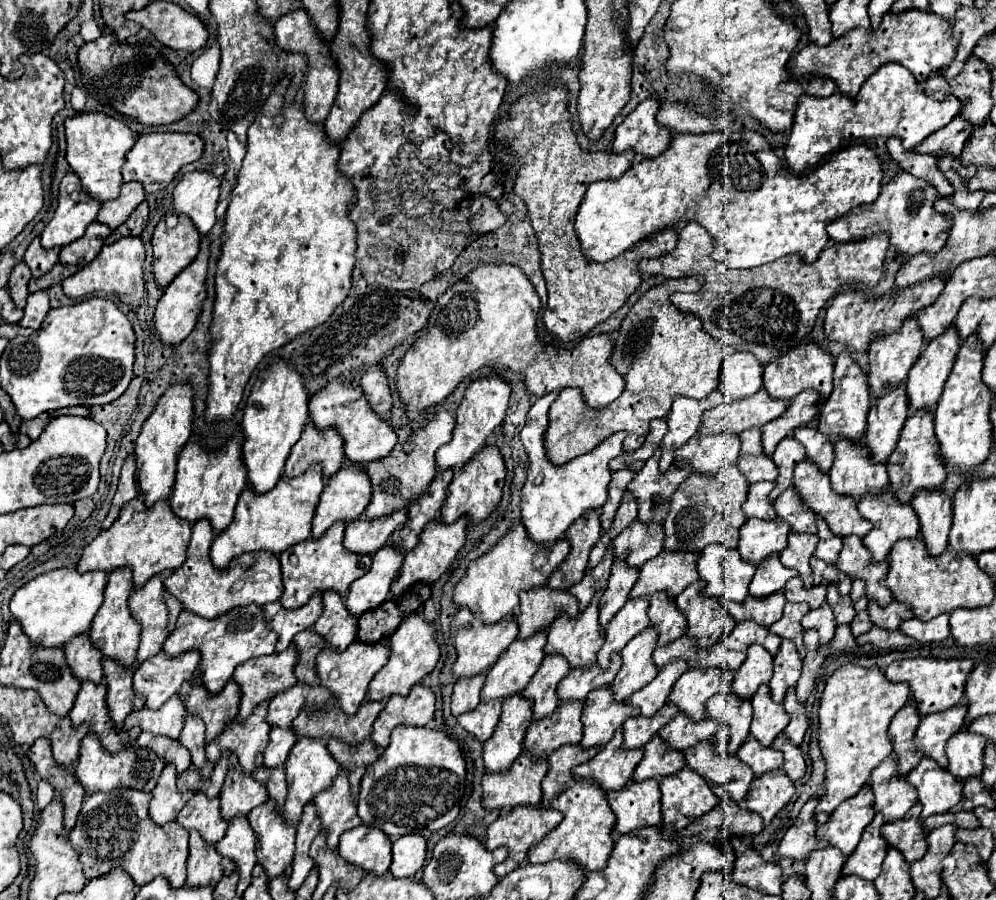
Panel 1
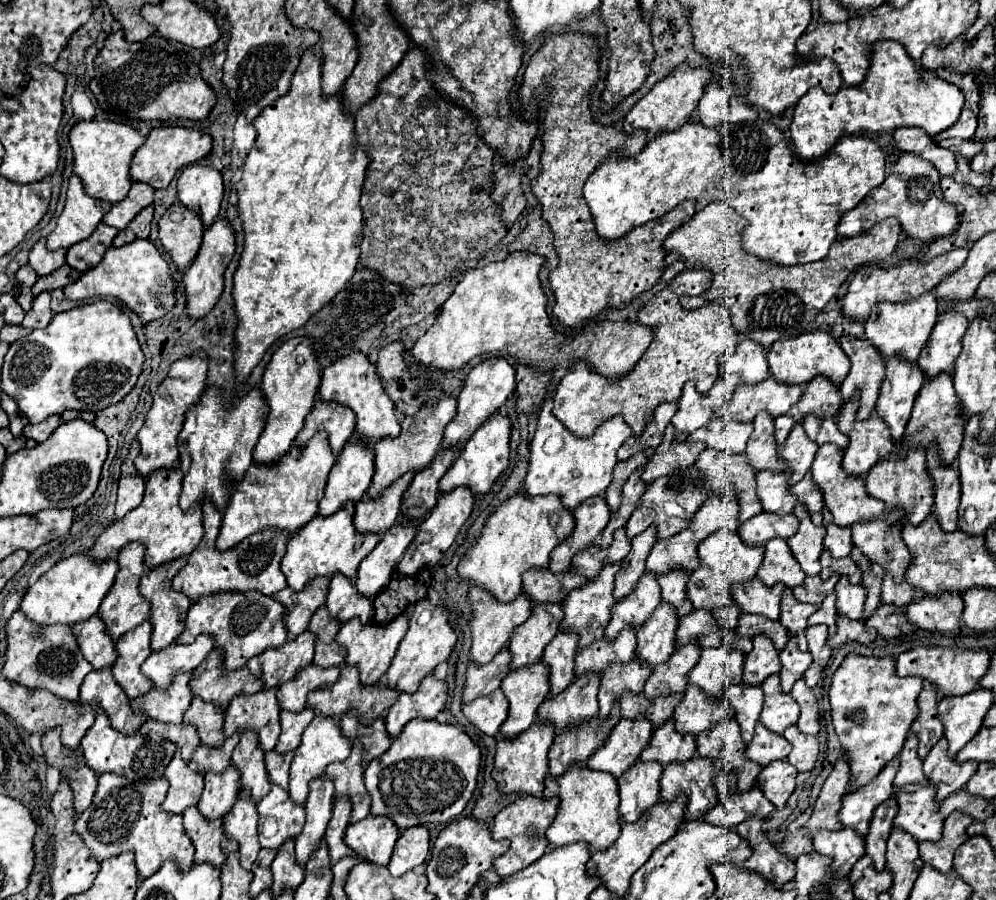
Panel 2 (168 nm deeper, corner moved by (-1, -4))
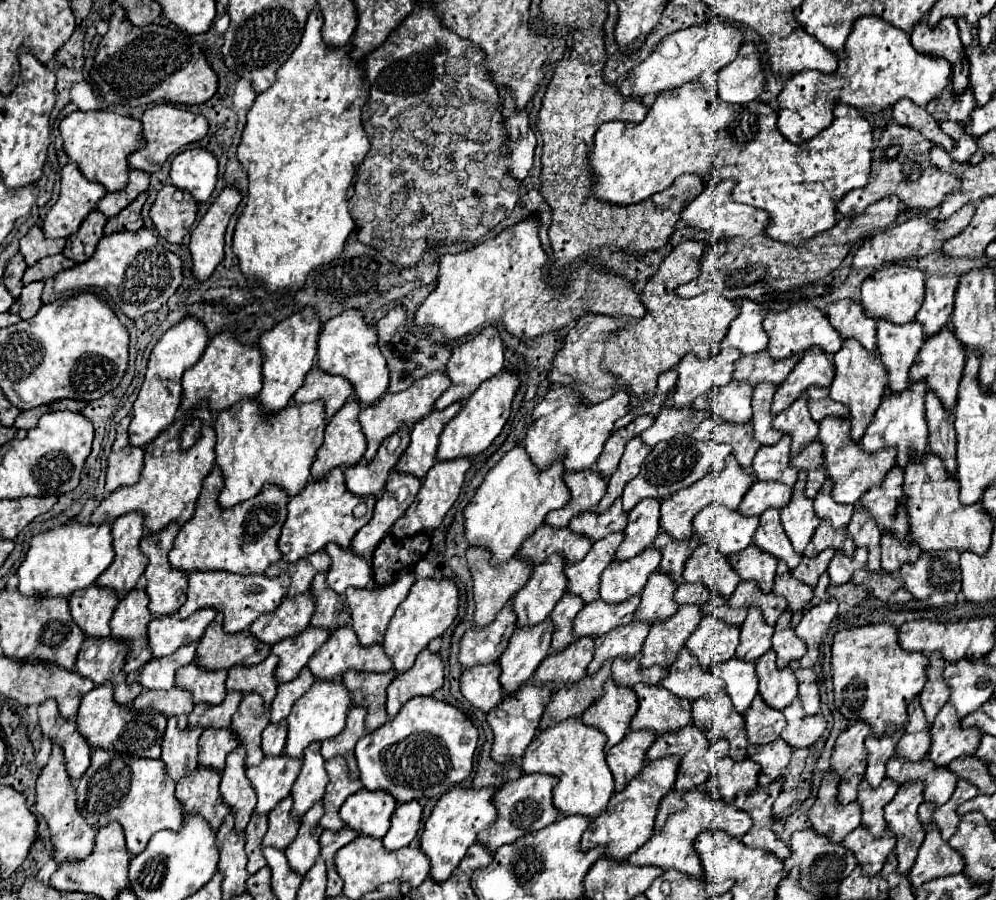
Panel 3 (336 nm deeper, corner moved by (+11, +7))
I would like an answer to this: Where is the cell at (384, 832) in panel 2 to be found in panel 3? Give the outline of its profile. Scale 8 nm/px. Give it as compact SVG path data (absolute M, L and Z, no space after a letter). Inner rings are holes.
M359 789L359 793L353 793L343 803L341 817L357 833L381 839L389 829L395 805L397 801L391 793Z

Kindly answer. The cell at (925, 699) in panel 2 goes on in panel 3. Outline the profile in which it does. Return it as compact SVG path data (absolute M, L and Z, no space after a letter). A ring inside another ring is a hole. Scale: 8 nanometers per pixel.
M931 653L929 655L929 671L927 671L927 683L919 695L923 711L927 721L931 723L939 709L949 701L949 685L943 679L943 669L945 669L945 659L941 653Z

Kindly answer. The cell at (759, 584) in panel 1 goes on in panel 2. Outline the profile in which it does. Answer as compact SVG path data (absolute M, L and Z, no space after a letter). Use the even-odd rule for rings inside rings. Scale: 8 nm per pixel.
M771 540L771 544L765 544L765 558L757 578L765 586L785 584L787 588L795 588L803 584L805 572L799 568L799 564L795 564L785 540Z

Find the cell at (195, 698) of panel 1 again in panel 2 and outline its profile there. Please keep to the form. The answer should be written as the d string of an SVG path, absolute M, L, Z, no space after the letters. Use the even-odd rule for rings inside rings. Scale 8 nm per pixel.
M215 648L205 660L203 664L199 664L199 668L195 668L195 672L191 674L191 680L189 680L189 688L191 688L191 694L193 696L199 696L203 702L211 702L219 708L227 708L229 702L233 700L233 696L239 696L239 694L255 694L261 690L261 684L259 680L255 680L255 676L251 676L247 672L247 668L241 668L241 670L235 670L231 672L231 676L223 676L223 668L219 668L221 664L221 652Z

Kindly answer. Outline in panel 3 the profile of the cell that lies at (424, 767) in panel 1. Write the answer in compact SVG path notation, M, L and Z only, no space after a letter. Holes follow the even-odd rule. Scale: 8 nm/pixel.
M429 697L409 699L401 711L373 733L357 741L355 755L359 777L369 791L385 789L397 803L431 799L443 795L451 785L459 785L473 769L479 731L469 717L447 701Z

